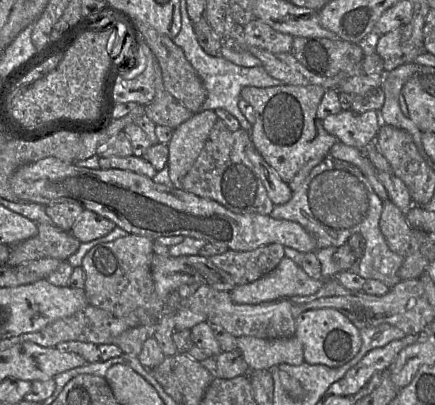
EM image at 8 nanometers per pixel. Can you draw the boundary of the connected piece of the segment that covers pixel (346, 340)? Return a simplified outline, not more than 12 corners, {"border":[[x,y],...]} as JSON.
{"border":[[333,308],[302,312],[295,335],[304,362],[340,367],[362,345]]}

